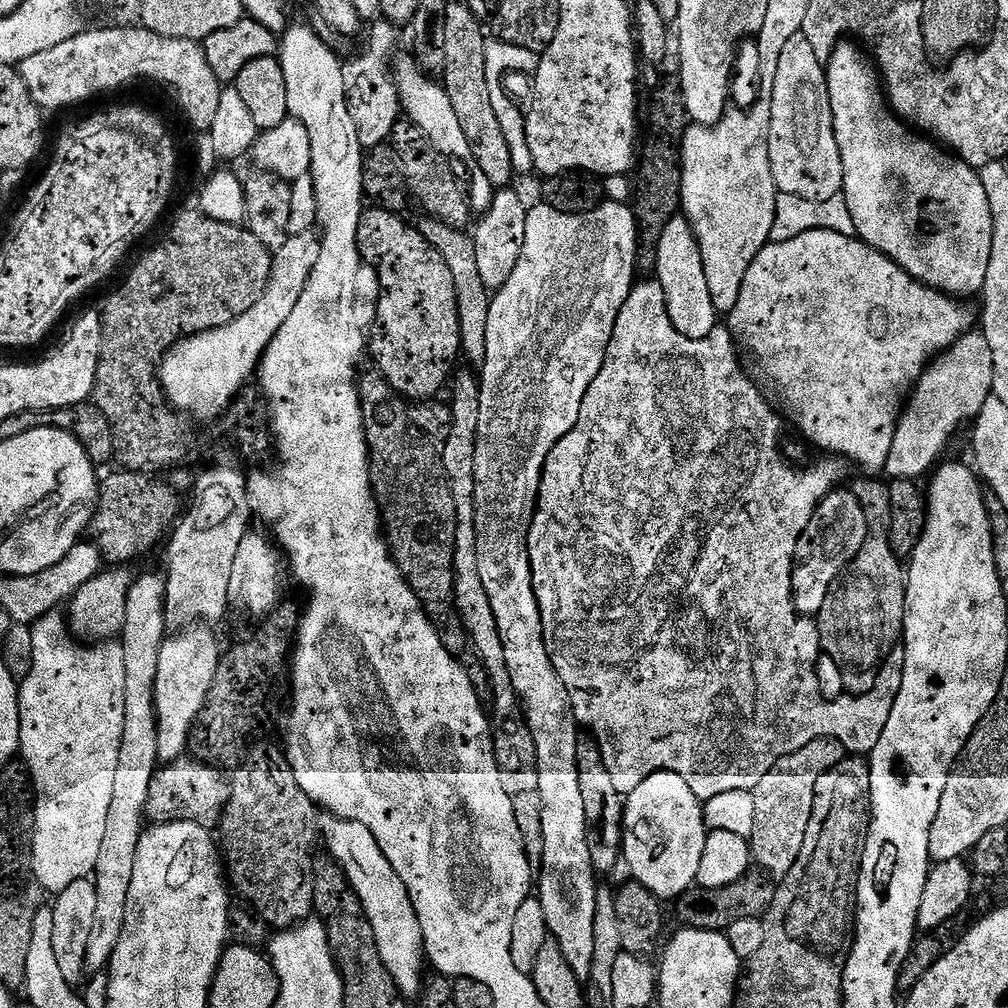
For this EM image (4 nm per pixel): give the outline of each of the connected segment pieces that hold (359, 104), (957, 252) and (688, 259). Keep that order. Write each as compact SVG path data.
M376 22L371 28L372 37L368 40L368 49L361 56L356 56L344 64L344 85L346 102L350 106L350 118L354 118L354 126L358 130L358 142L366 150L385 143L391 137L397 120L402 116L400 92L390 71L390 61L397 51L395 50L397 25Z
M840 42L833 49L833 57L830 63L826 65L826 71L828 73L831 110L834 114L834 134L838 138L838 150L842 154L842 170L844 171L842 193L846 198L846 205L850 208L850 217L853 218L856 236L874 250L886 254L895 264L902 266L902 270L906 270L906 274L910 274L915 280L921 280L929 288L938 288L941 292L945 292L954 298L977 297L985 286L986 271L988 271L990 263L992 236L990 202L986 198L986 186L982 186L980 181L980 172L961 160L959 156L945 150L939 143L933 142L927 135L909 127L890 107L889 101L886 99L885 89L882 87L882 77L877 65L867 56L868 61L854 45L846 43L852 42Z
M674 218L662 230L662 238L654 253L656 259L655 279L659 280L666 294L666 306L670 314L670 322L686 338L706 338L706 334L718 327L718 313L710 298L710 286L706 286L706 270L702 262L702 250L698 246L696 236L687 221Z

